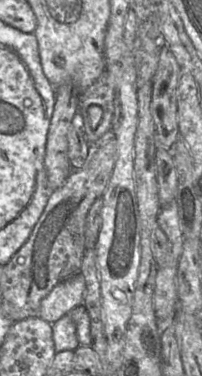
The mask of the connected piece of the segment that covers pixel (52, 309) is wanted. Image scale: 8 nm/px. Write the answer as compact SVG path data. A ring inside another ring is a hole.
M80 274L59 283L41 301L37 317L54 323L69 314L73 308L82 305L85 288L84 277Z

